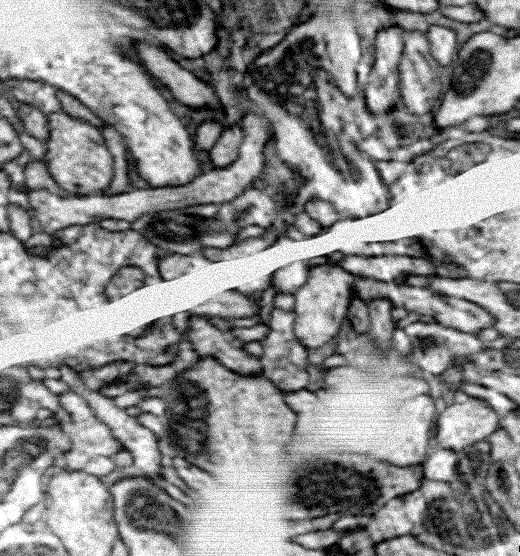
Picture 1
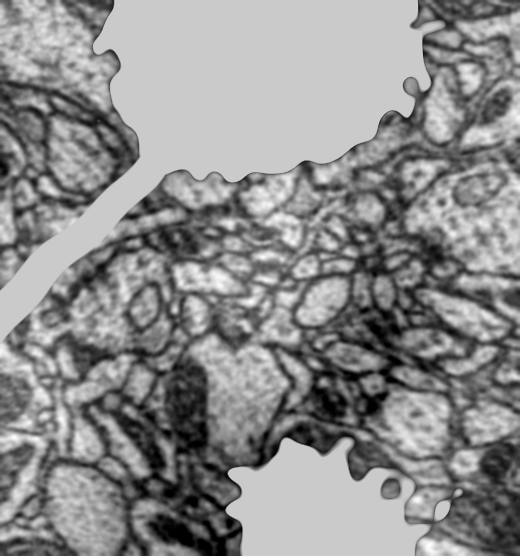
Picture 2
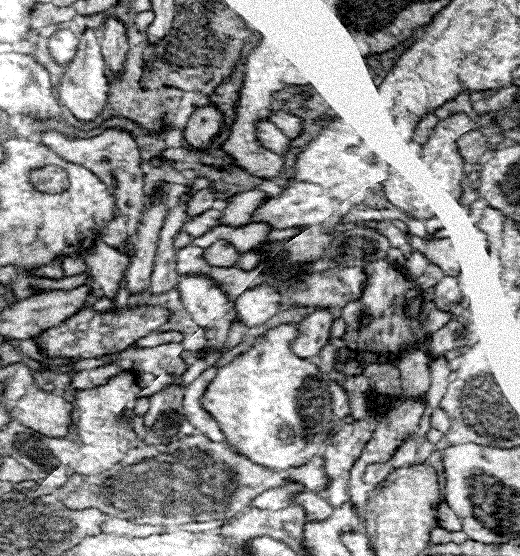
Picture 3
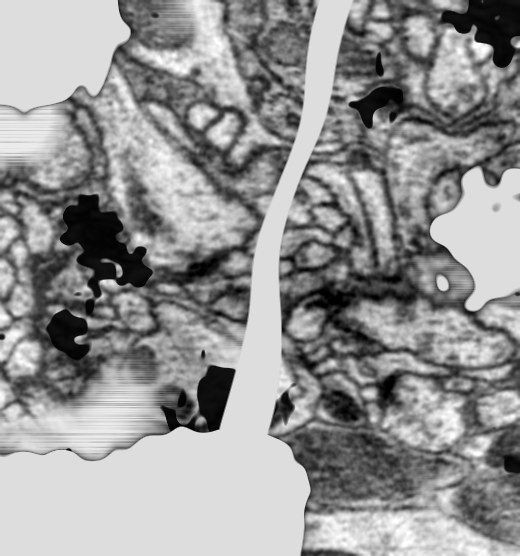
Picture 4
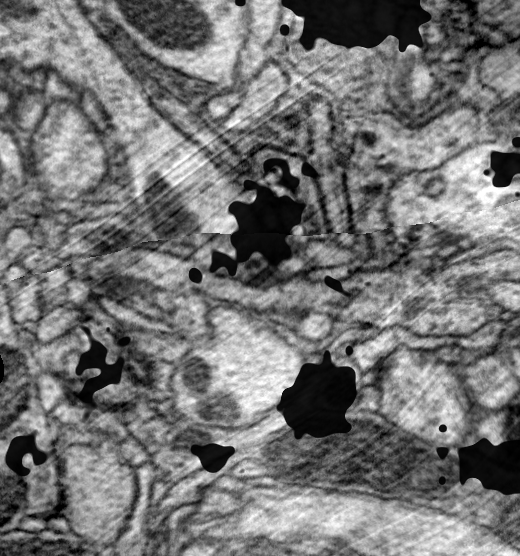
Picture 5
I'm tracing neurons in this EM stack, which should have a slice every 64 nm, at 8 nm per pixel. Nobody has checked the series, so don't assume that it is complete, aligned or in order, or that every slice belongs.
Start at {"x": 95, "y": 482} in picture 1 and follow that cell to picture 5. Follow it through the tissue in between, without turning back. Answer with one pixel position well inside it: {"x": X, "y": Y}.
{"x": 98, "y": 492}

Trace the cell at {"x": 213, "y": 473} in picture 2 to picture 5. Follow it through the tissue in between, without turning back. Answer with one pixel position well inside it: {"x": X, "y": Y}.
{"x": 249, "y": 469}

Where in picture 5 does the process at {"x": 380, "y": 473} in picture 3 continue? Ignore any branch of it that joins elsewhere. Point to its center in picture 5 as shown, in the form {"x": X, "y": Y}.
{"x": 134, "y": 452}

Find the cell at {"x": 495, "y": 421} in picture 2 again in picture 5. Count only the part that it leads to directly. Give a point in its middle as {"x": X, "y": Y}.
{"x": 491, "y": 379}

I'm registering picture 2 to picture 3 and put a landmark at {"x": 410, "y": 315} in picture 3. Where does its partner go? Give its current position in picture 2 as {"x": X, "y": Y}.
{"x": 97, "y": 306}

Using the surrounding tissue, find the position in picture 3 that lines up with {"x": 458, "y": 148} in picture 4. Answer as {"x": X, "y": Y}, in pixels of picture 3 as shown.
{"x": 81, "y": 144}

